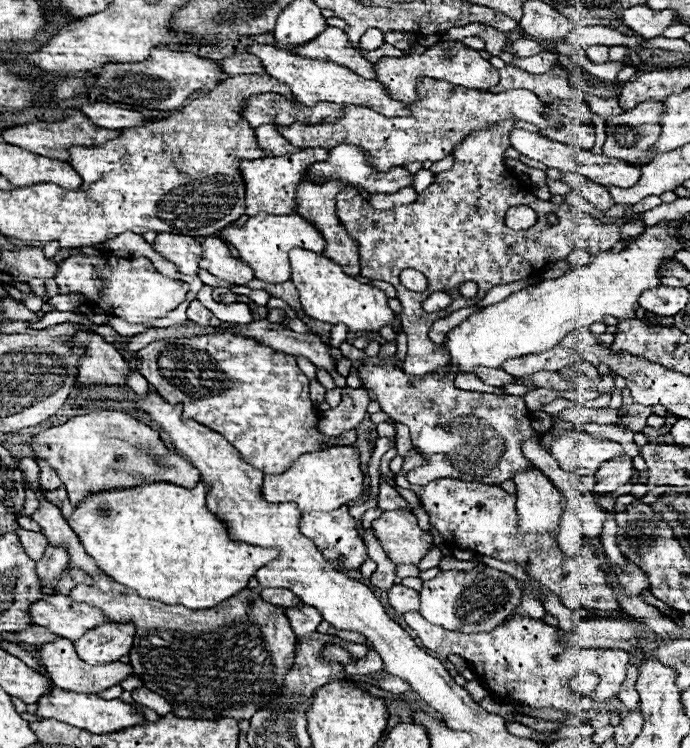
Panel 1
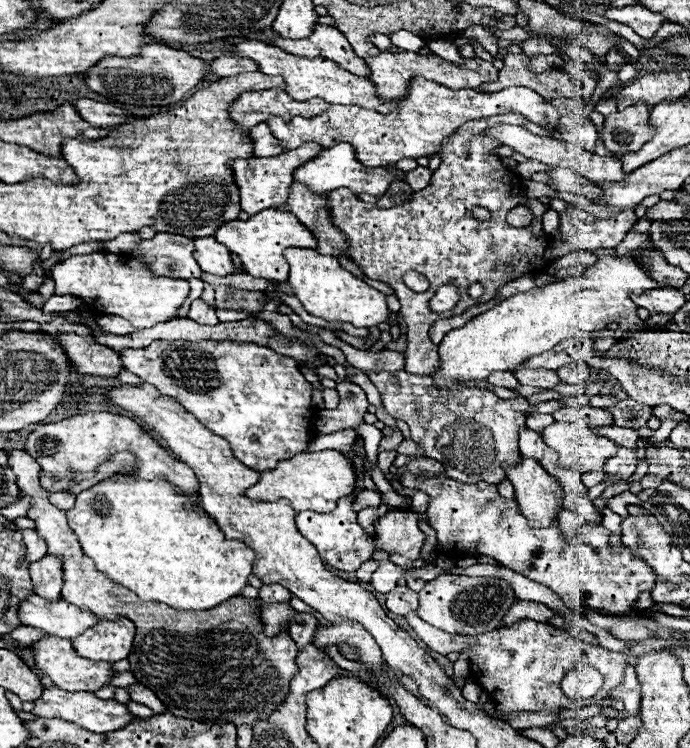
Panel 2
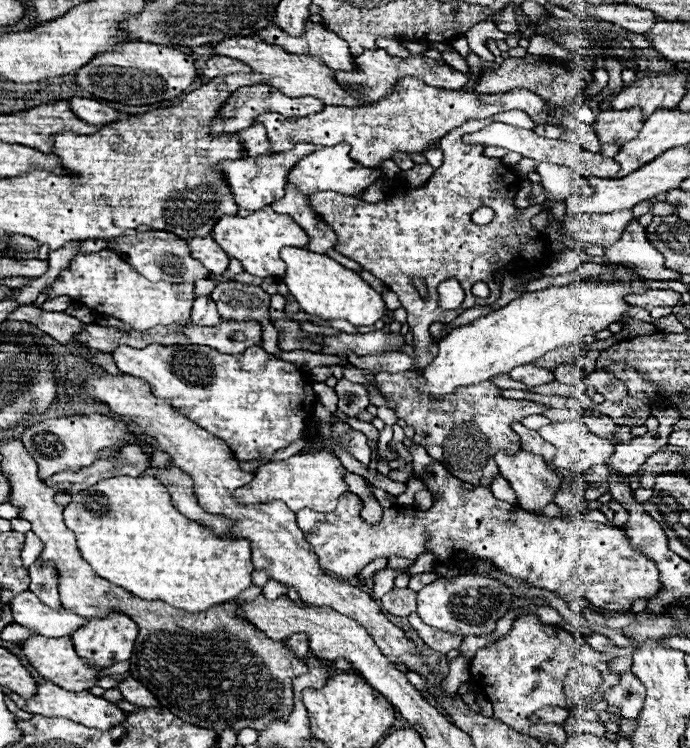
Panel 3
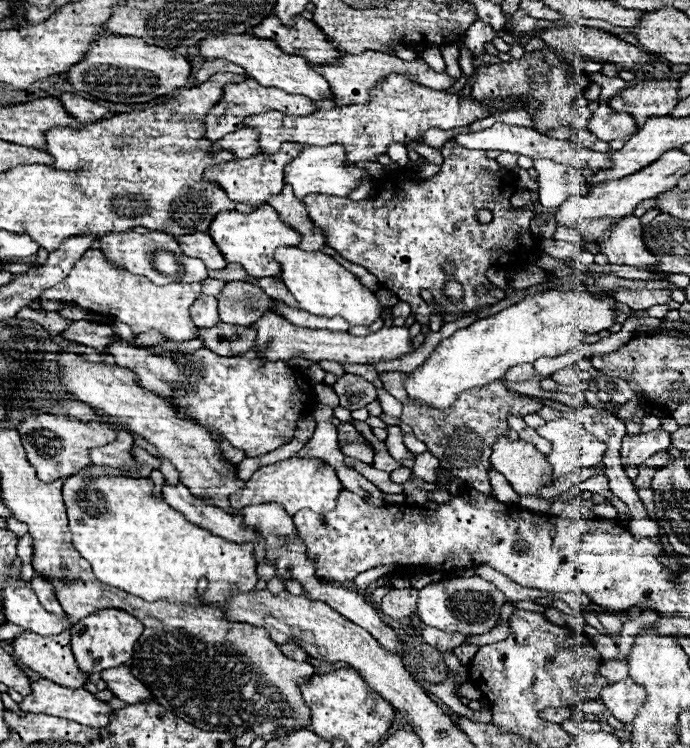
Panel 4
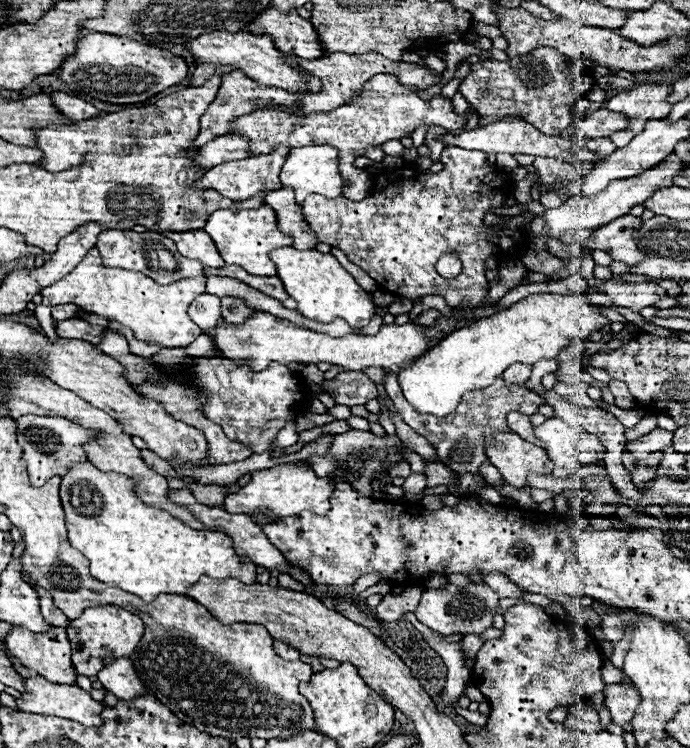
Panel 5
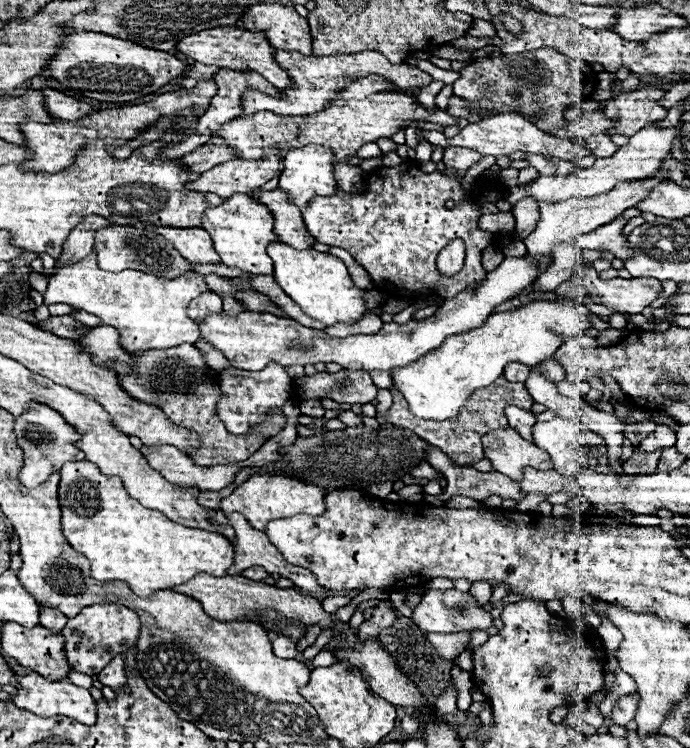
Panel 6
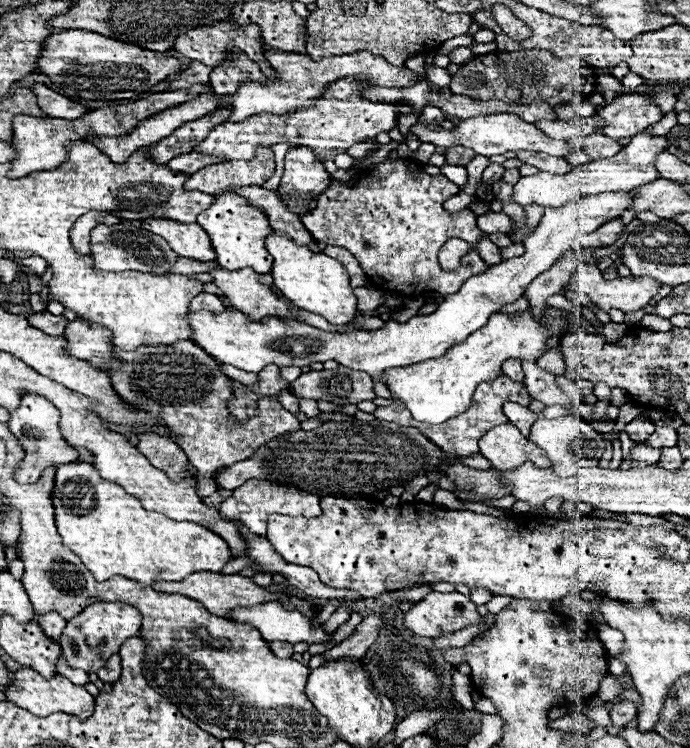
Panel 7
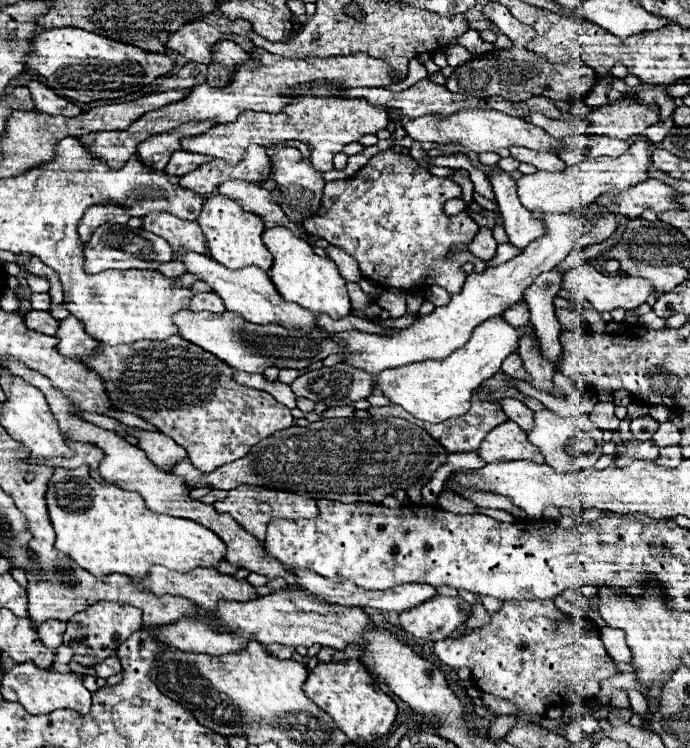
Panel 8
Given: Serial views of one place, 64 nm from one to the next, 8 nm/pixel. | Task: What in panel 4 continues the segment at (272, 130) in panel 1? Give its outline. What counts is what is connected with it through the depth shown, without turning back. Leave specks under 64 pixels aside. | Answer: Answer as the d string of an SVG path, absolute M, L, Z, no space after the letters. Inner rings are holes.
M240 128L236 132L232 132L232 136L224 136L224 138L216 140L210 150L212 152L228 150L228 152L232 152L232 156L236 160L260 154L260 150L258 150L258 136L256 136L254 130L248 130L248 128Z

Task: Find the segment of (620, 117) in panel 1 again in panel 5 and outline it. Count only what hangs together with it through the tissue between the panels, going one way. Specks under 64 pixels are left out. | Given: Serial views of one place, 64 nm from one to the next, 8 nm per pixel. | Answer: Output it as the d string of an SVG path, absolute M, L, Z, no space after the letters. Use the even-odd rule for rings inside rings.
M600 108L578 122L578 134L584 138L608 138L618 130L626 130L624 116L612 114L606 108Z

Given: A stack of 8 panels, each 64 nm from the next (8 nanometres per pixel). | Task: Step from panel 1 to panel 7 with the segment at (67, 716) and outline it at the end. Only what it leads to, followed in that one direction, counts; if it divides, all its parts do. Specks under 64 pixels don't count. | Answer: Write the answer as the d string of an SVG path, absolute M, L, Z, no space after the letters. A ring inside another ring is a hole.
M22 668L22 670L12 672L12 682L6 686L4 694L8 702L14 702L16 706L32 712L34 716L42 716L42 718L54 712L70 712L74 716L80 716L80 720L84 720L94 712L94 696L84 686L76 686L60 674L46 680L32 668Z

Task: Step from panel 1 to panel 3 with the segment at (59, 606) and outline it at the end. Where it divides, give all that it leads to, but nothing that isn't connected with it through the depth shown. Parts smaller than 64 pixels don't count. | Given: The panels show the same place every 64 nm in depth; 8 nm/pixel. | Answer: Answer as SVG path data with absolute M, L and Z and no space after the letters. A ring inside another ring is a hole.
M30 590L16 594L10 600L12 618L16 624L30 628L32 632L46 636L46 638L60 638L60 636L72 636L80 624L84 624L86 618L76 616L68 610L52 610L40 602Z

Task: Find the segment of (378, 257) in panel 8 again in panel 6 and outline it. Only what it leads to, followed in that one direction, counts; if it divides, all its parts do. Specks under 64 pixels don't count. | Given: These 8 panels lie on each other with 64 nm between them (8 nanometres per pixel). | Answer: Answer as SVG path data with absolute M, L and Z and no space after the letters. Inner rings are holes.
M450 146L443 151L445 173L426 174L416 162L392 168L382 166L368 176L366 190L360 196L352 196L338 188L334 196L318 196L312 200L302 212L302 218L316 242L348 250L378 288L406 296L436 294L452 298L474 282L484 280L482 250L496 242L492 232L478 228L478 218L482 216L480 206L504 198L506 188L500 180L496 180L496 184L482 180L482 192L478 188L468 194L462 190L467 170L480 158L480 153L474 150ZM452 171L459 171L456 178L452 178ZM446 200L454 200L458 206L450 210L446 208ZM454 238L466 242L464 270L453 276L442 276L436 268L436 256Z

